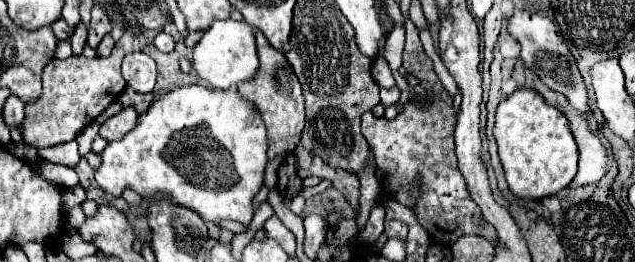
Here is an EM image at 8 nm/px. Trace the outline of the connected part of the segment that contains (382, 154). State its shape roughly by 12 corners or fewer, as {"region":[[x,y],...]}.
{"region":[[405,20],[403,66],[433,86],[395,120],[361,116],[383,198],[419,182],[417,222],[443,246],[497,246],[457,168],[453,96]]}

